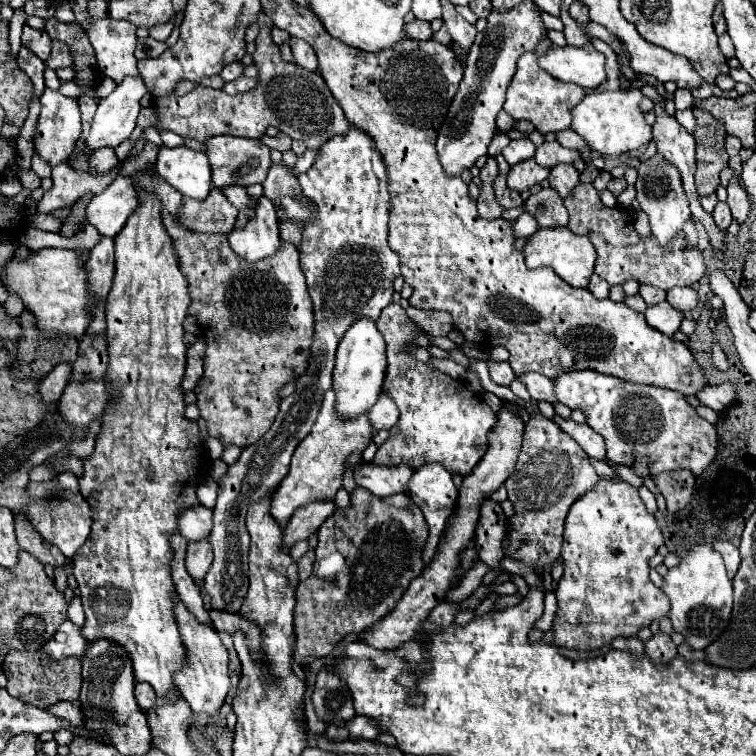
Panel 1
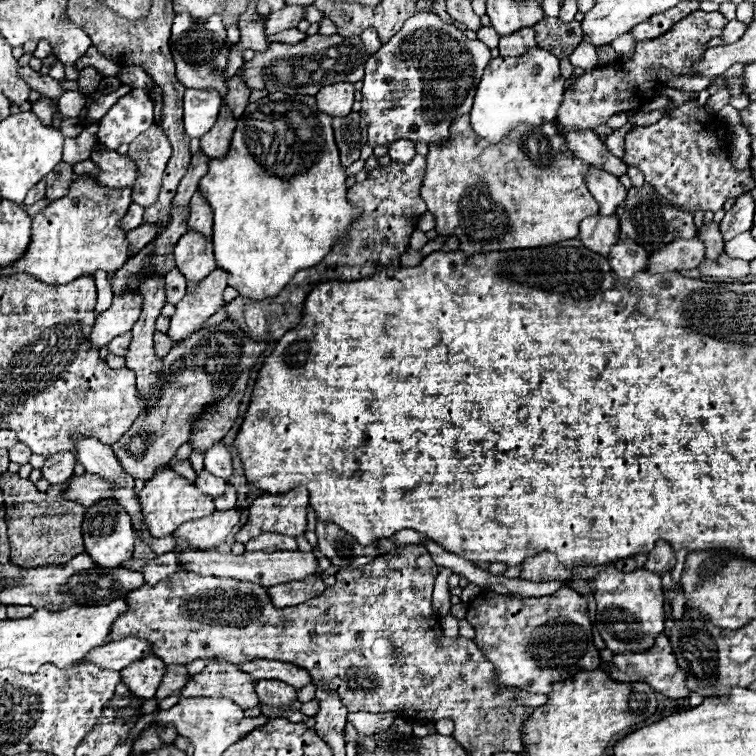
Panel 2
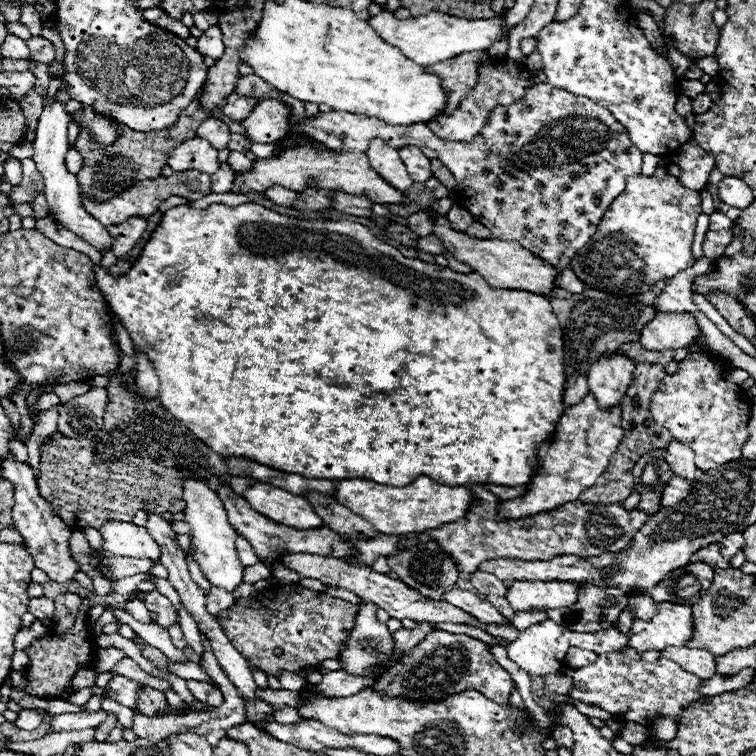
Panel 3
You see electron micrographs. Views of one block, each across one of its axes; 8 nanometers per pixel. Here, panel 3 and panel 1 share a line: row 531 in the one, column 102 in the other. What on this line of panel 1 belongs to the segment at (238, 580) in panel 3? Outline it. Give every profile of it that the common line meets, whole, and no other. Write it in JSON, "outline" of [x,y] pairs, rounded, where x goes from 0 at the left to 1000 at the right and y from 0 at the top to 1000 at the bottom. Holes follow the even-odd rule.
{"outline":[[[159,233],[119,265],[114,272],[114,291],[127,299],[135,312],[151,315],[167,296],[169,286],[180,278],[180,272],[183,257],[175,235]]]}

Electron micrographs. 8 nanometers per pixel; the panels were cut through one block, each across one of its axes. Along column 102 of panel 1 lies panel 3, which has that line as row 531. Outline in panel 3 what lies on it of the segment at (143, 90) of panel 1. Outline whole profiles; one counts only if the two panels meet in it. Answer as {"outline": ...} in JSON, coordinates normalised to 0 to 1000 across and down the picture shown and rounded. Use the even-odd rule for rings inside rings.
{"outline":[[[140,688],[132,698],[135,725],[151,735],[169,738],[212,738],[212,725],[201,714],[193,698],[161,688]]]}

